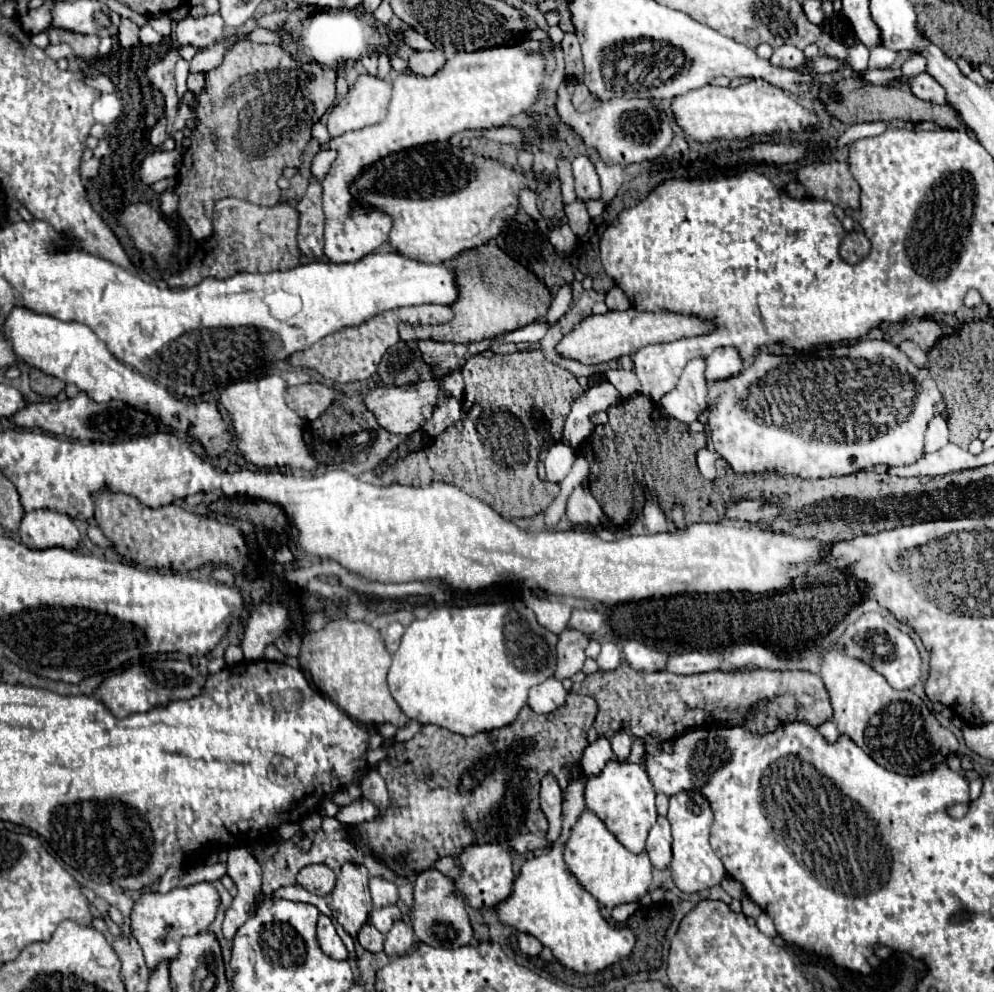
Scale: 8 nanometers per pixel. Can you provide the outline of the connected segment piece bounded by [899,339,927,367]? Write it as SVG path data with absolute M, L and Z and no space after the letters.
M905 339L905 341L901 341L899 343L899 349L917 365L917 367L923 367L925 363L927 363L927 353L915 343L915 341L909 341L909 339Z

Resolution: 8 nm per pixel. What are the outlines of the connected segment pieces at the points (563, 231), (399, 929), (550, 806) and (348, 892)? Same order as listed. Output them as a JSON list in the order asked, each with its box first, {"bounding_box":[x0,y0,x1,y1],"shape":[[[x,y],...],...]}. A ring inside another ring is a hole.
[{"bounding_box":[549,225,575,255],"shape":[[[561,225],[561,227],[555,227],[553,231],[551,231],[551,235],[549,235],[549,241],[551,241],[551,245],[557,249],[557,253],[561,253],[561,255],[567,255],[567,253],[571,253],[573,249],[575,249],[575,235],[573,235],[573,231],[571,231],[571,227],[569,225]]]},{"bounding_box":[385,921,413,957],"shape":[[[397,921],[393,929],[385,937],[385,953],[389,957],[405,955],[413,945],[413,927],[405,925],[403,921]]]},{"bounding_box":[539,775,563,843],"shape":[[[547,775],[541,781],[539,797],[541,797],[541,809],[549,821],[547,839],[549,839],[549,843],[553,843],[561,833],[561,817],[563,817],[563,813],[561,813],[563,795],[561,795],[561,787],[559,787],[557,779],[553,779],[553,775]]]},{"bounding_box":[329,863,371,939],"shape":[[[347,863],[341,867],[341,873],[329,899],[329,909],[333,917],[353,939],[369,919],[371,897],[367,883],[367,869]]]}]

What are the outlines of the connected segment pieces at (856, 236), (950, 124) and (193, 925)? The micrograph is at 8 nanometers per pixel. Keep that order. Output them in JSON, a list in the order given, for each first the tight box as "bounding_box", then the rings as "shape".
[{"bounding_box":[841,231,871,265],"shape":[[[851,231],[851,233],[847,233],[847,237],[843,239],[841,257],[843,257],[847,263],[851,263],[851,265],[855,265],[855,263],[859,263],[861,259],[865,259],[865,257],[869,255],[869,251],[871,251],[871,243],[869,243],[869,239],[867,239],[861,231]]]},{"bounding_box":[825,77,973,135],"shape":[[[849,77],[839,81],[837,91],[841,93],[841,97],[831,99],[825,107],[827,111],[837,117],[839,121],[853,125],[853,123],[863,123],[863,121],[933,121],[939,127],[947,127],[947,129],[963,129],[969,135],[973,135],[959,119],[957,111],[949,105],[935,105],[935,103],[927,103],[917,99],[909,89],[905,87],[875,87],[875,85],[865,85],[863,81]]]},{"bounding_box":[131,883,219,971],"shape":[[[195,883],[193,887],[175,887],[169,893],[141,893],[131,909],[133,937],[139,941],[147,969],[153,971],[161,961],[173,961],[179,955],[179,943],[187,935],[203,933],[215,919],[219,893],[211,883]]]}]

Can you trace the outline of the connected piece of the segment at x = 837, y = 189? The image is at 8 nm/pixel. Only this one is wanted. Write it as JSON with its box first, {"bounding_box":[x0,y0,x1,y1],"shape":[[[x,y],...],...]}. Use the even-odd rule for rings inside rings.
{"bounding_box":[797,163,859,209],"shape":[[[811,163],[801,167],[797,177],[813,199],[831,201],[843,209],[859,209],[859,185],[847,163]]]}

